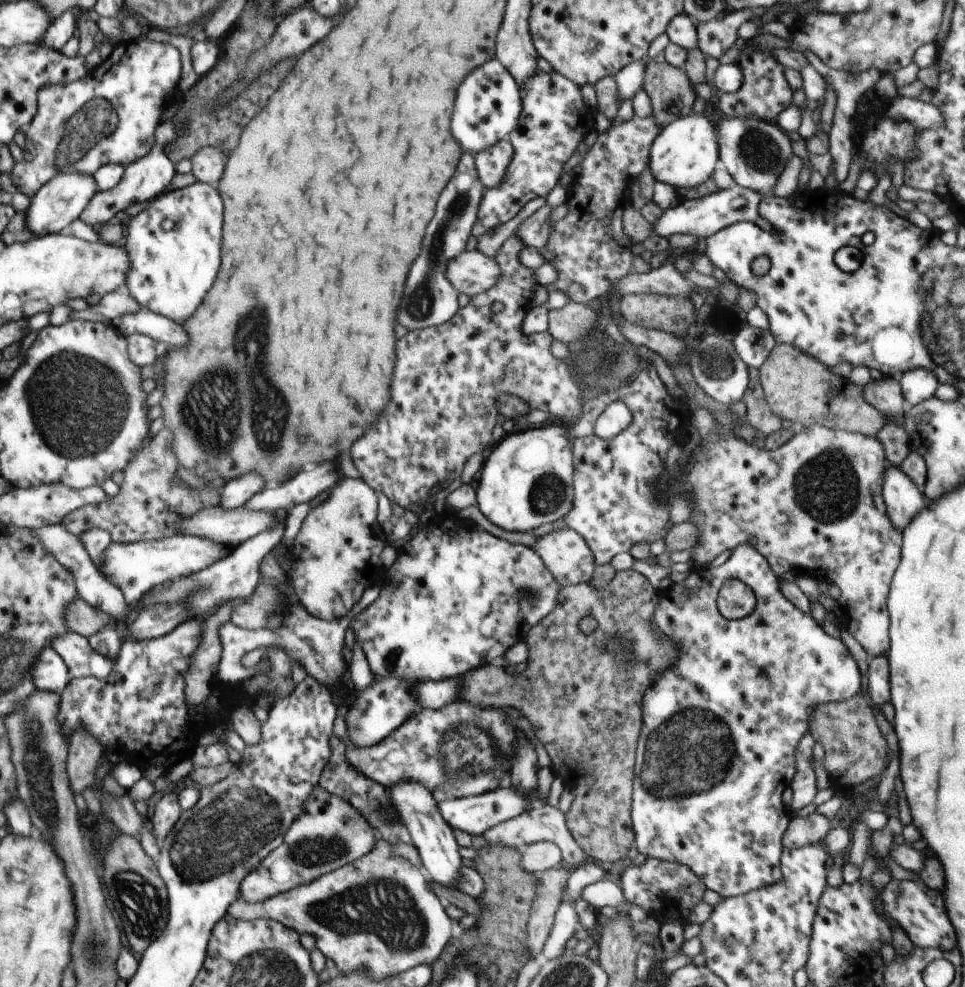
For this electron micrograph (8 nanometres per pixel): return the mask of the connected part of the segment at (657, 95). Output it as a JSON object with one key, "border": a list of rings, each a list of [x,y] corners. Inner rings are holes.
{"border":[[[647,60],[647,65],[644,88],[649,94],[654,109],[652,116],[654,116],[656,124],[658,124],[658,128],[662,130],[674,120],[693,113],[692,106],[694,101],[697,100],[697,96],[682,68],[671,66],[668,62],[659,64],[653,60]]]}

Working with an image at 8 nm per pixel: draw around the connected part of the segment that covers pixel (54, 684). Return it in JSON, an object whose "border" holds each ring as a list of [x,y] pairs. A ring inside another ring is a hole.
{"border":[[[46,646],[39,652],[39,658],[32,666],[32,680],[37,690],[60,695],[71,676],[62,657],[52,647]]]}

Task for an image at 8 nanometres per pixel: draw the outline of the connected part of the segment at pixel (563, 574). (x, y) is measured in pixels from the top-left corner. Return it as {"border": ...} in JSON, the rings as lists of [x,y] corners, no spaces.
{"border":[[[570,527],[538,537],[533,549],[561,586],[588,583],[593,577],[592,551],[584,537]]]}

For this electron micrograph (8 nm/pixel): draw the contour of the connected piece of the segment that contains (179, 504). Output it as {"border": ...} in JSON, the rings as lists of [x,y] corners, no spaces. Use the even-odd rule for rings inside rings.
{"border":[[[162,428],[151,442],[139,451],[135,458],[123,470],[124,481],[120,493],[108,497],[98,504],[89,504],[70,512],[70,531],[76,536],[88,530],[92,525],[104,529],[111,534],[114,543],[133,543],[143,540],[154,540],[179,534],[179,520],[192,516],[203,508],[215,507],[220,503],[219,492],[210,486],[202,490],[192,490],[190,486],[178,483],[176,476],[179,460],[172,452],[171,428]]]}

